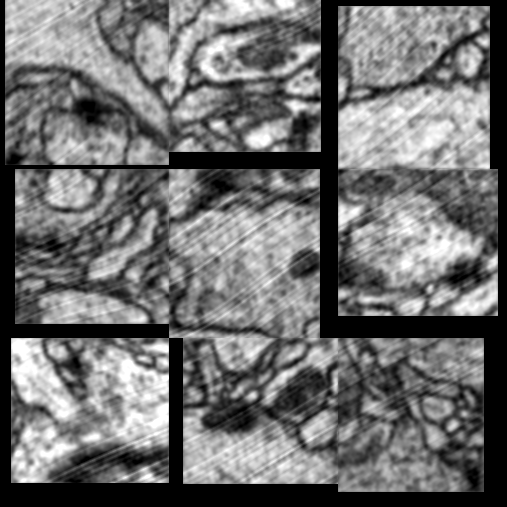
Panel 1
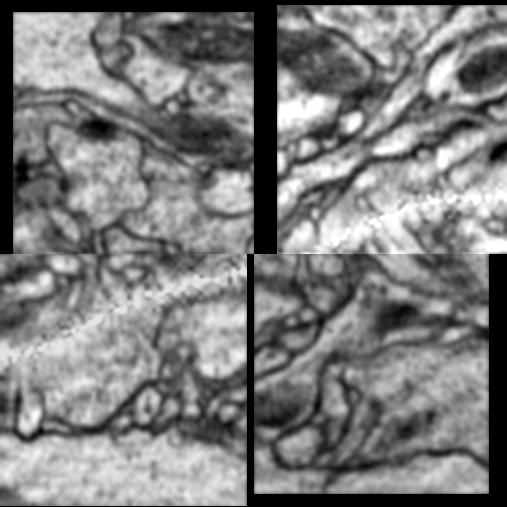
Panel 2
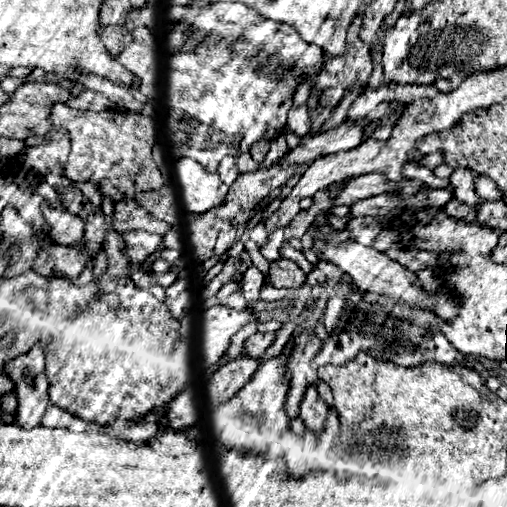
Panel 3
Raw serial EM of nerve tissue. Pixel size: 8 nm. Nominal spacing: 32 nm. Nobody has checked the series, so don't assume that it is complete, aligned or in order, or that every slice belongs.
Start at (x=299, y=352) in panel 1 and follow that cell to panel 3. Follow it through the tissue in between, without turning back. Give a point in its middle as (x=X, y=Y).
(x=232, y=377)

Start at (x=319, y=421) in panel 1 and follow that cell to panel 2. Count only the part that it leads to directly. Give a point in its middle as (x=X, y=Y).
(x=298, y=450)

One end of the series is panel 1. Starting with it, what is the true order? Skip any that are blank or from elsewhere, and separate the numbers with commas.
1, 2, 3

